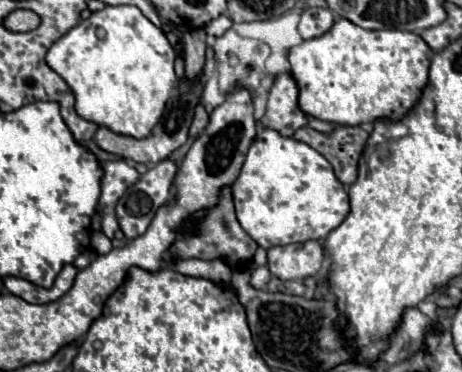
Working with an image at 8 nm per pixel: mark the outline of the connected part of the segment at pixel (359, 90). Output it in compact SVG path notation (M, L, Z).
M338 18L324 36L304 40L300 46L292 48L288 60L290 74L298 86L298 106L304 114L342 126L358 126L362 122L374 122L376 118L398 120L412 110L428 80L428 56L432 56L432 50L418 34L404 30L364 30Z

